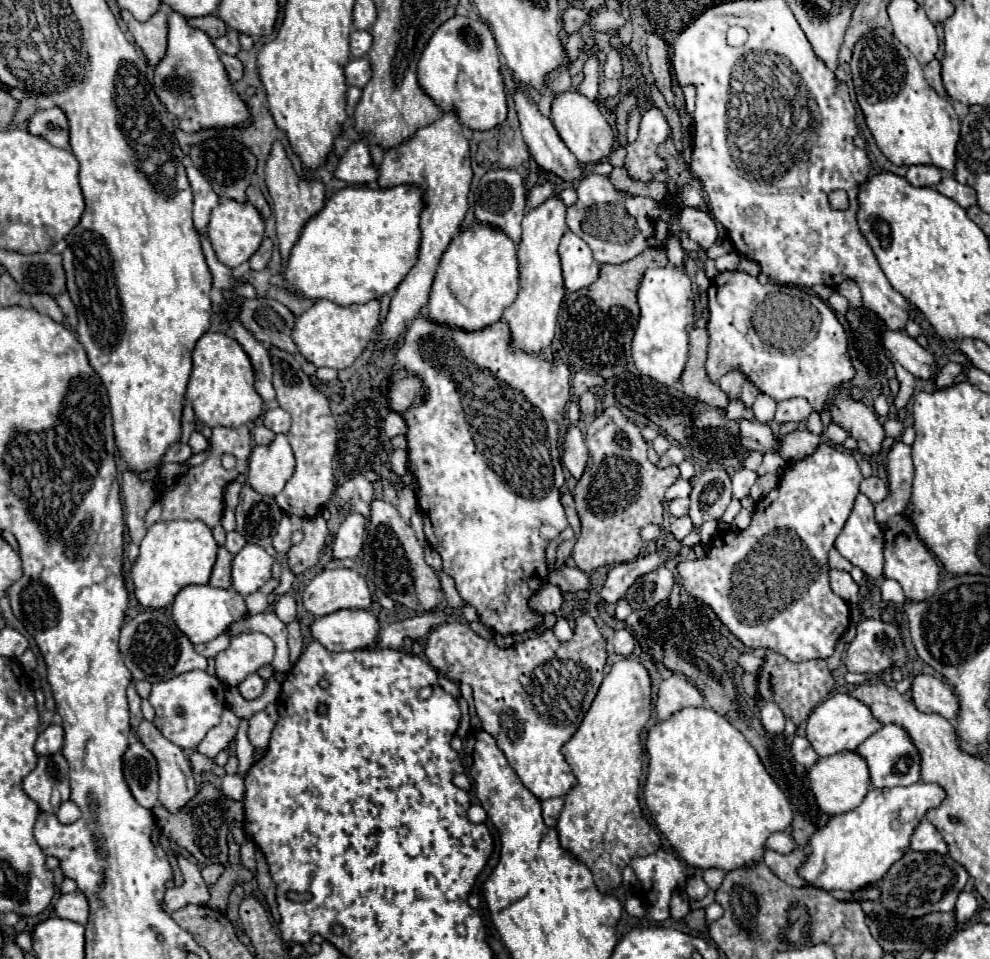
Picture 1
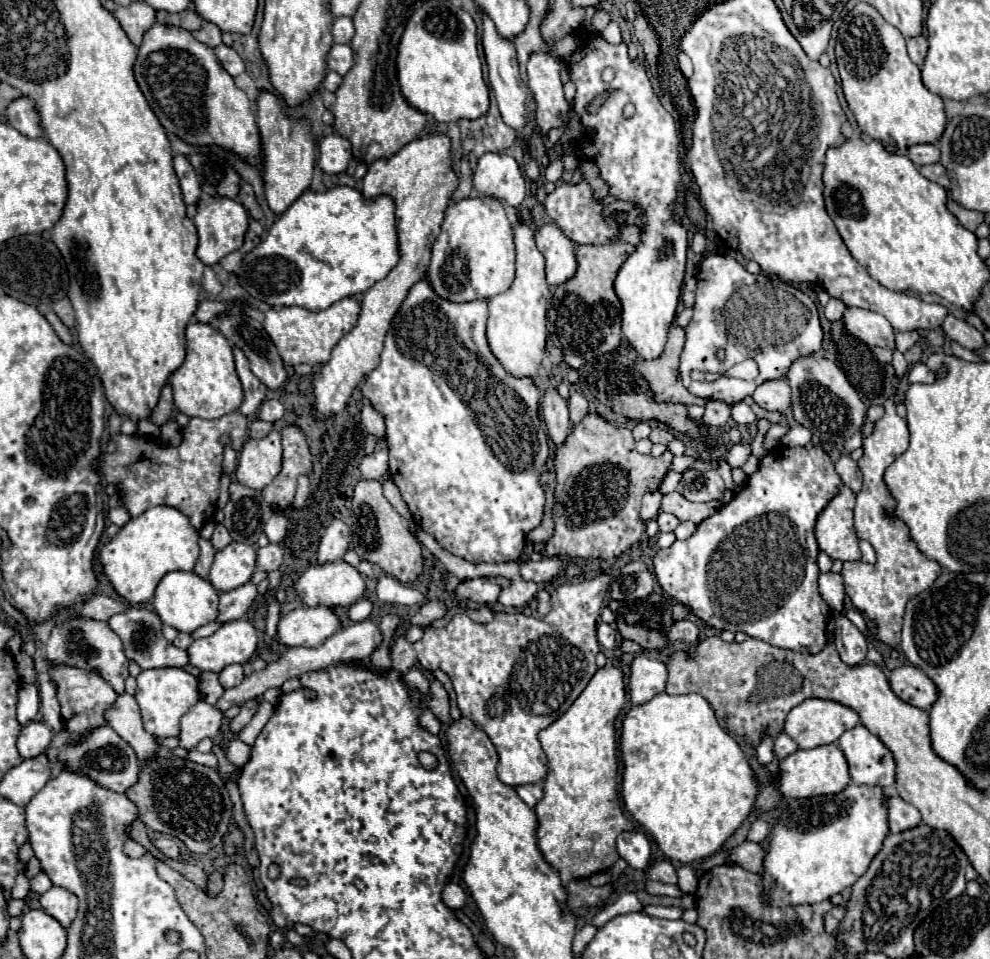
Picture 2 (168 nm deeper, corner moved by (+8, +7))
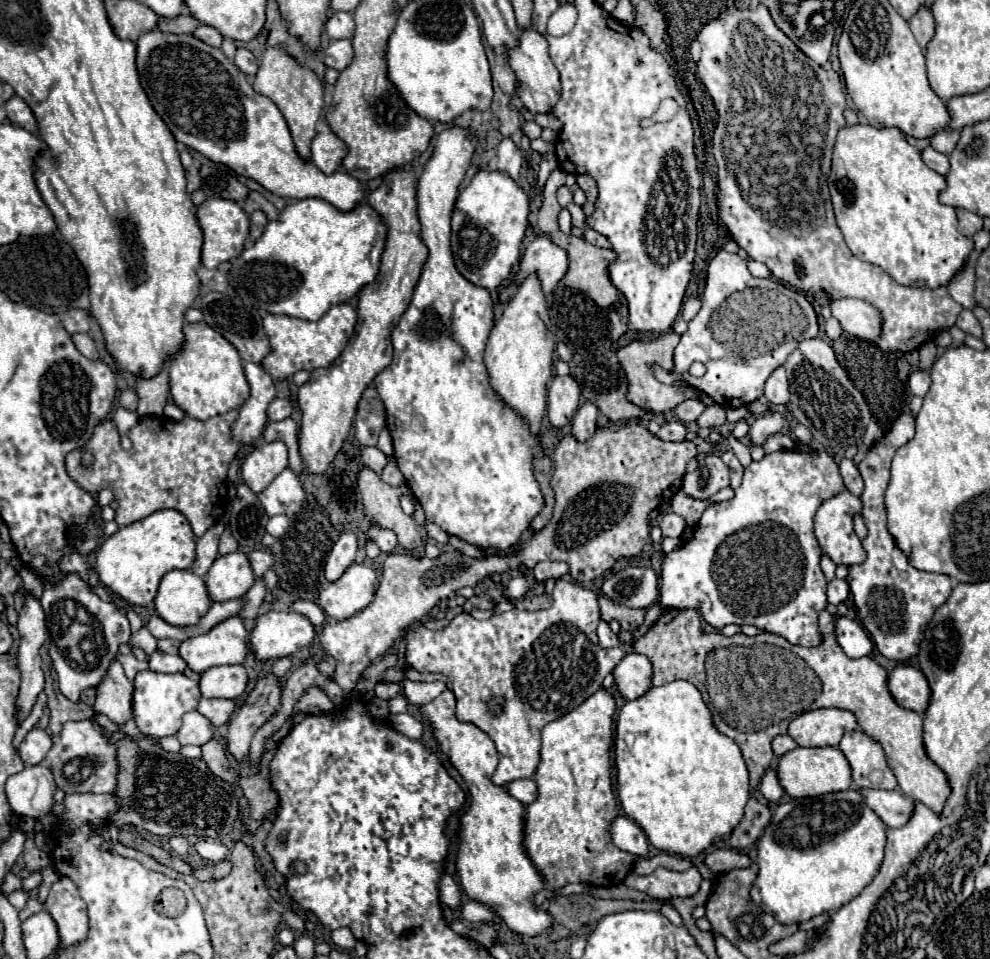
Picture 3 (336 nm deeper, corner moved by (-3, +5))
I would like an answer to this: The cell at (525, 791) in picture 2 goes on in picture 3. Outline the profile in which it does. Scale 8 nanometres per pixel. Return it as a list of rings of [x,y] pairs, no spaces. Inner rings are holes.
[[[516,779],[516,781],[510,781],[506,785],[506,791],[522,801],[522,803],[532,803],[532,799],[536,799],[536,783],[532,783],[532,779]]]

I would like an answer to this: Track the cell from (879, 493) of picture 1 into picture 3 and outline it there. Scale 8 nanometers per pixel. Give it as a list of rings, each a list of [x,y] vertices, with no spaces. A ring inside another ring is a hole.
[[[850,459],[840,461],[840,477],[850,493],[860,495],[860,491],[864,489],[864,481],[860,479],[860,473],[856,471],[856,465]]]

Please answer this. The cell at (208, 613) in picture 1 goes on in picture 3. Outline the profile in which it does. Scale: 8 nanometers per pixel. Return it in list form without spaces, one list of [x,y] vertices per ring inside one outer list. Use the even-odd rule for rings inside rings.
[[[174,569],[168,571],[158,587],[156,599],[154,599],[154,607],[156,613],[170,625],[178,625],[178,627],[186,627],[186,625],[196,625],[200,621],[200,617],[208,611],[212,603],[208,603],[208,595],[204,595],[204,579],[198,575],[192,575],[188,569]]]

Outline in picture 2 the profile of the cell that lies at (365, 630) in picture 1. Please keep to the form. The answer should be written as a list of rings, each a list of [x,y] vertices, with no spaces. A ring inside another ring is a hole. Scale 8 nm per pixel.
[[[299,607],[283,615],[277,627],[277,639],[287,647],[317,647],[343,627],[341,617],[333,607]]]

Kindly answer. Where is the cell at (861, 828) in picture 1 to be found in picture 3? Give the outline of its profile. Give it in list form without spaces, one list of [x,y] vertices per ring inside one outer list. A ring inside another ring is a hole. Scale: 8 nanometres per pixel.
[[[858,789],[826,793],[812,799],[792,799],[784,805],[778,805],[758,841],[758,871],[750,889],[752,901],[782,925],[802,923],[820,913],[840,909],[844,903],[848,903],[848,899],[854,899],[880,869],[886,845],[884,831],[886,827],[880,823],[880,817],[870,807],[864,807]]]

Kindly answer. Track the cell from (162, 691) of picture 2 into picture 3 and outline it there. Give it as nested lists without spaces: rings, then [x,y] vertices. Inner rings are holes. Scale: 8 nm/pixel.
[[[140,671],[134,677],[134,695],[132,695],[132,715],[138,725],[138,729],[144,735],[150,735],[154,739],[174,735],[180,729],[180,719],[184,713],[194,711],[198,707],[198,701],[202,699],[200,689],[196,687],[196,681],[188,679],[182,673],[176,675],[164,675],[154,671]]]

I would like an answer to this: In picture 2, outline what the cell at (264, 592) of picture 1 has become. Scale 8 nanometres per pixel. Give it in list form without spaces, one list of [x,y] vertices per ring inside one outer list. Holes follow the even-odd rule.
[[[253,581],[233,589],[233,591],[227,591],[227,593],[221,593],[221,601],[219,601],[219,615],[217,615],[217,621],[233,621],[233,619],[241,619],[249,607],[253,605],[257,597],[257,585]]]

